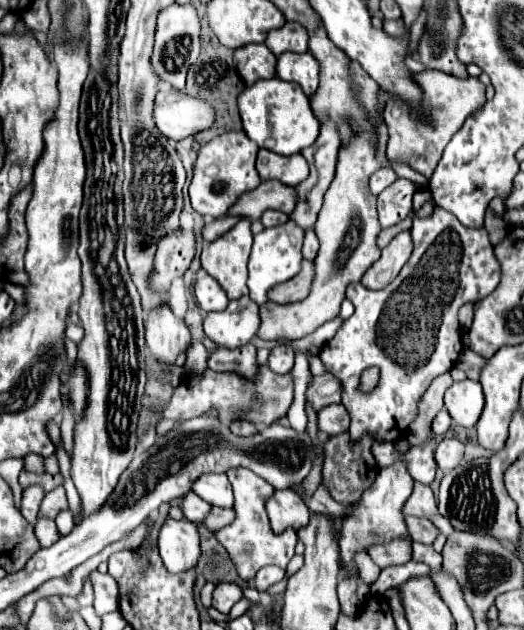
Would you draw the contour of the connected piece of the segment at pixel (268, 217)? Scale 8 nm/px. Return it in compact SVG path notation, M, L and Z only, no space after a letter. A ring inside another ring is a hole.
M270 209L270 211L264 211L264 213L262 213L260 221L262 221L264 227L274 227L274 225L286 223L286 221L288 221L288 215L282 213L282 211L274 211L274 209Z

